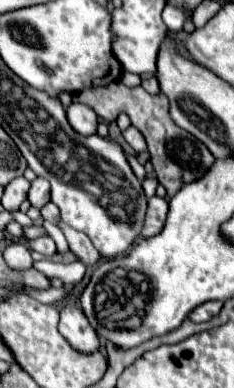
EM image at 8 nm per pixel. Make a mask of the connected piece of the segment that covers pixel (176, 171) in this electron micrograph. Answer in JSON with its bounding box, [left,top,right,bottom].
[73,80,215,198]

